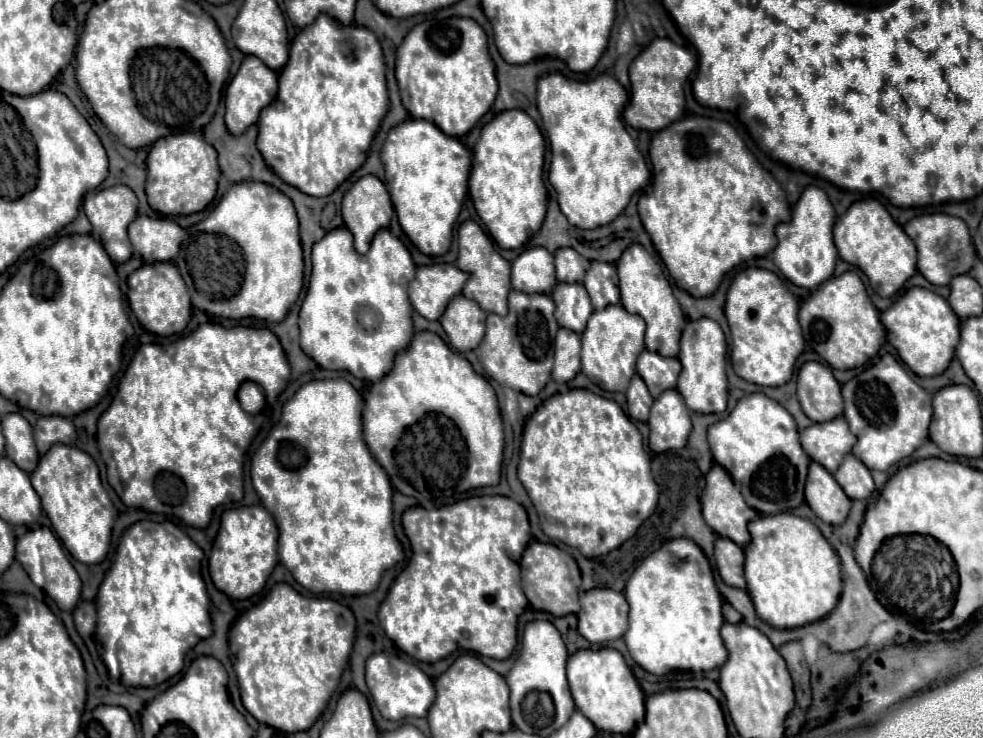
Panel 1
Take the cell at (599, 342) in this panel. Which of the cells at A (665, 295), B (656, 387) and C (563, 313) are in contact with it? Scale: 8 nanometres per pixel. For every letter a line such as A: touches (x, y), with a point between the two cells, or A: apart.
A: touches (641, 317)
B: touches (637, 360)
C: touches (586, 323)

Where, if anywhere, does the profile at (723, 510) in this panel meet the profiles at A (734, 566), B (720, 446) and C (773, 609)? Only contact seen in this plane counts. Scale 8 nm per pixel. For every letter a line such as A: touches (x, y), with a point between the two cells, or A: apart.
A: touches (731, 540)
B: touches (739, 487)
C: touches (749, 530)

